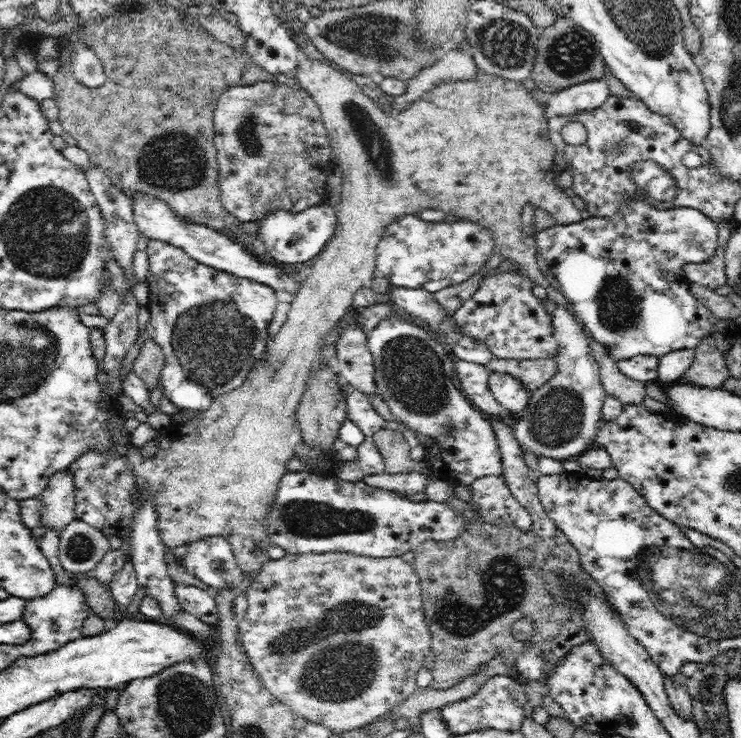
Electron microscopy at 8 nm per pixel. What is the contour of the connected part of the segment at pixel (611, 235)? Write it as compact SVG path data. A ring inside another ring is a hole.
M627 199L623 200L619 210L612 217L590 217L588 220L580 220L573 224L560 225L542 230L534 235L537 243L537 250L542 257L548 261L549 271L560 283L559 291L565 296L566 300L575 308L577 318L586 326L586 331L592 335L594 340L598 341L604 349L607 350L608 356L616 360L628 360L638 355L656 355L664 356L669 352L682 349L696 349L696 346L704 339L710 338L714 334L714 323L718 318L702 305L690 293L690 282L684 275L684 266L690 263L702 263L710 261L715 255L714 252L719 248L719 231L716 224L706 217L702 212L694 208L674 208L669 210L656 209L642 200Z

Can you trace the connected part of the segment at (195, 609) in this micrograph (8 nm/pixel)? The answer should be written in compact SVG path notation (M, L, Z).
M174 582L174 593L176 593L178 603L184 611L193 614L202 622L218 623L218 607L216 607L216 601L211 590Z

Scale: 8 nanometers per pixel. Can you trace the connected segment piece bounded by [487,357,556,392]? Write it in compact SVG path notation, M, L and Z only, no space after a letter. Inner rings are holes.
M492 357L487 364L490 373L510 373L524 385L528 392L534 392L556 374L556 361L554 357L539 359L499 359Z

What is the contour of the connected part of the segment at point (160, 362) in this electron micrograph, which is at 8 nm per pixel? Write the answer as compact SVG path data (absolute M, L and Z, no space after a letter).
M152 339L144 342L140 352L133 362L133 371L144 381L147 389L160 387L159 376L165 364L165 354L162 347Z

